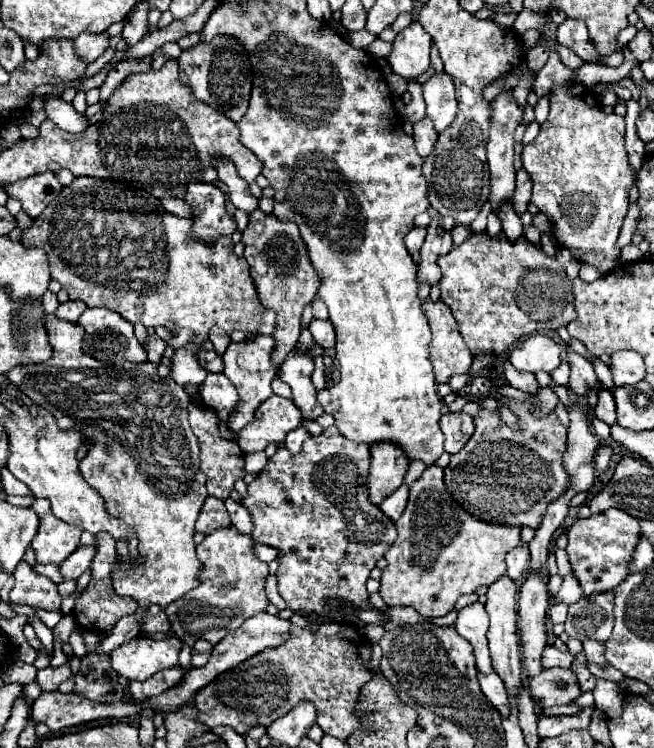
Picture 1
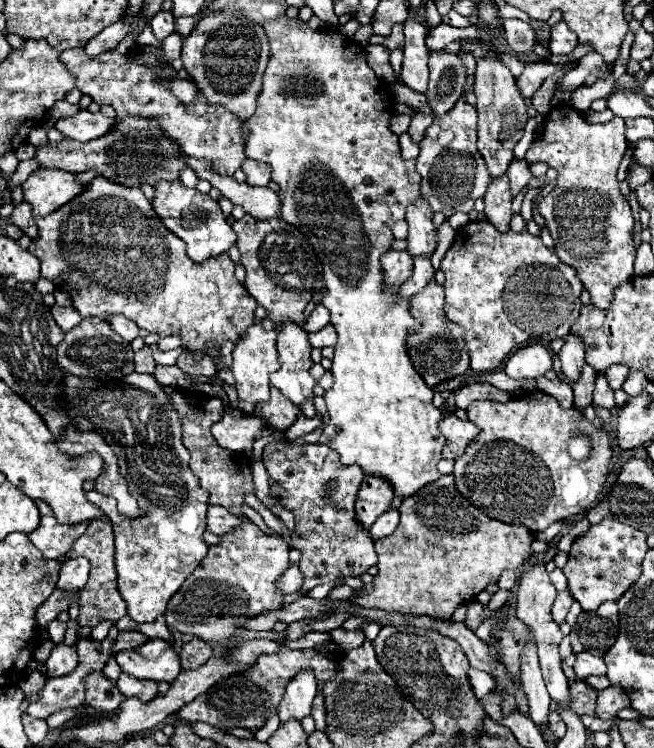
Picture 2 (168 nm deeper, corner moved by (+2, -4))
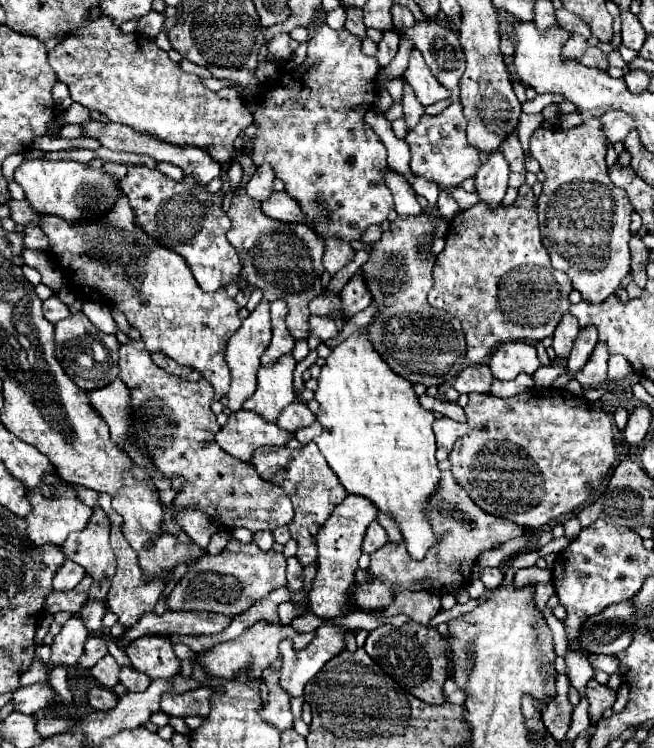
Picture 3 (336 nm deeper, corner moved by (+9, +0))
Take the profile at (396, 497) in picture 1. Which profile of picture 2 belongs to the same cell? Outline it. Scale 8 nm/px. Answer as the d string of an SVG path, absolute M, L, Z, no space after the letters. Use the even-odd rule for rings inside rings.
M389 509L389 511L383 513L383 515L373 523L373 527L369 529L371 539L373 539L373 541L379 541L379 539L383 539L383 537L389 537L389 535L397 529L397 523L399 523L399 511Z

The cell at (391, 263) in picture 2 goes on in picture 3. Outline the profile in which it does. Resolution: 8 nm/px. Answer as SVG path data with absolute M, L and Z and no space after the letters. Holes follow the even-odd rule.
M358 271L358 273L346 283L346 287L342 289L340 297L342 297L342 305L344 305L342 311L344 311L346 317L356 315L358 311L366 309L366 307L372 303L372 293L368 291L368 285L364 283L362 271Z

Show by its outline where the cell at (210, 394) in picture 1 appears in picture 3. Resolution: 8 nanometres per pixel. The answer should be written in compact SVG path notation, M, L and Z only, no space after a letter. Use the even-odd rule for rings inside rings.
M240 409L228 415L228 423L216 433L216 443L240 461L248 461L250 455L262 445L282 447L292 433L280 429L276 423L266 423L260 415Z

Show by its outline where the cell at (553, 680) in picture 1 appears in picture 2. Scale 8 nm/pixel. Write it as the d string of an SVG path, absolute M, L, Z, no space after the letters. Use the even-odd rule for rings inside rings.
M571 681L571 705L579 715L591 715L597 717L595 713L595 703L597 703L599 691L589 687L585 681Z

